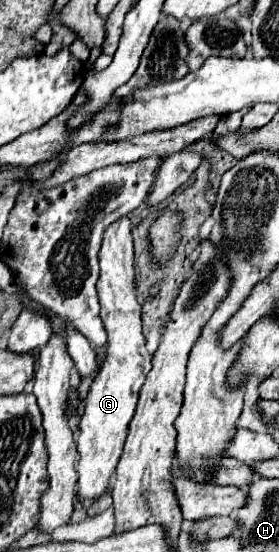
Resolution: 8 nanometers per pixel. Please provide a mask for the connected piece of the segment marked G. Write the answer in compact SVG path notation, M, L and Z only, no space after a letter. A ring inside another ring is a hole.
M120 217L104 229L100 247L100 279L98 279L98 299L100 317L108 333L106 361L100 365L100 373L86 397L86 409L80 419L78 437L78 495L76 499L84 505L100 499L110 483L110 477L118 465L128 425L138 403L138 391L146 381L152 355L146 351L142 335L142 301L134 287L134 245L132 245L132 225L128 217Z

